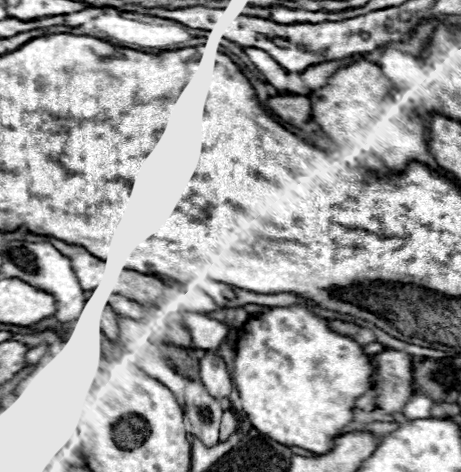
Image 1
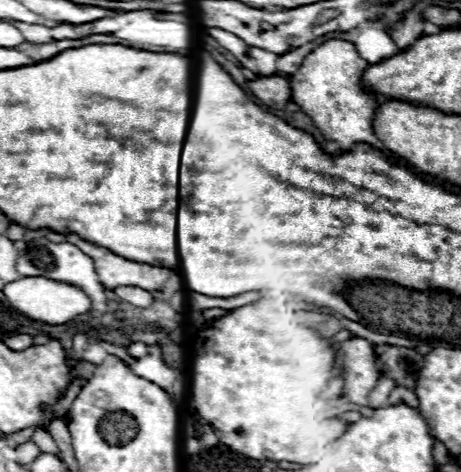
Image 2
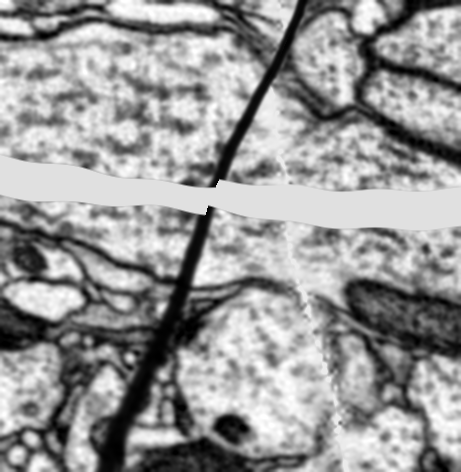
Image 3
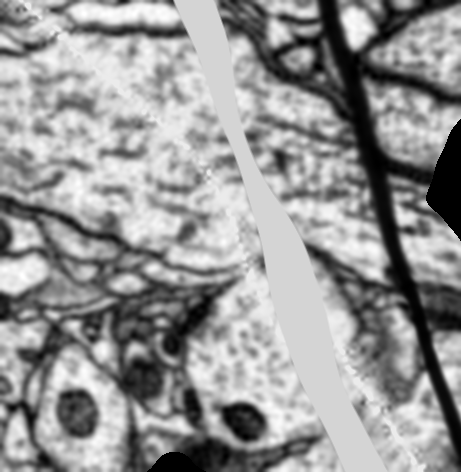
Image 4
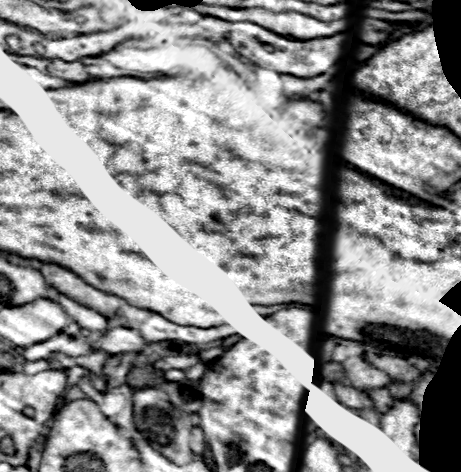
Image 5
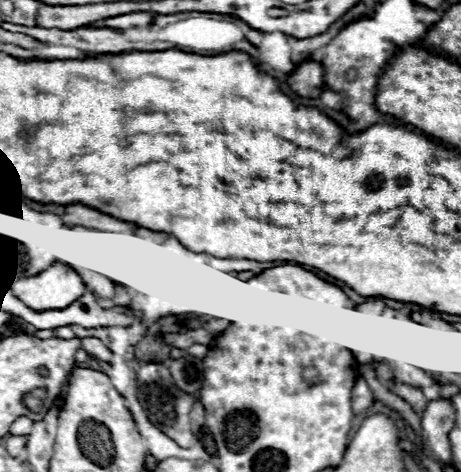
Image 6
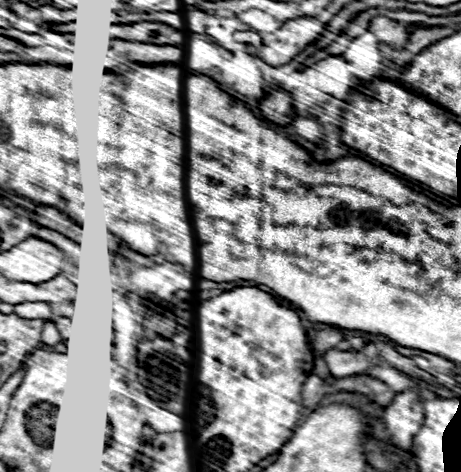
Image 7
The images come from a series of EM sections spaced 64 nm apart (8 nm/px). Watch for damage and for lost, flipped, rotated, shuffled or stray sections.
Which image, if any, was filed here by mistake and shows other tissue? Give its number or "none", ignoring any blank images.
none

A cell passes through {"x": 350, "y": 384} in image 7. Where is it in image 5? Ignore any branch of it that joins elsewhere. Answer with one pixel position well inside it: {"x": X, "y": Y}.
{"x": 384, "y": 401}

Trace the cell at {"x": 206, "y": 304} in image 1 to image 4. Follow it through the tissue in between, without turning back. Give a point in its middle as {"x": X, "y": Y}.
{"x": 126, "y": 283}

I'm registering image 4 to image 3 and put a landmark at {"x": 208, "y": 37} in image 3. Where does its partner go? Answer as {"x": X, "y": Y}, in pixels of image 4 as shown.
{"x": 164, "y": 34}

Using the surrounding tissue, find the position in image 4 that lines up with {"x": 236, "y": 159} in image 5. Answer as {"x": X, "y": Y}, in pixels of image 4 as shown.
{"x": 204, "y": 110}

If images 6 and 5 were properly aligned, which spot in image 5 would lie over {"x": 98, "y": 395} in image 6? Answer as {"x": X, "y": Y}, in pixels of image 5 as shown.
{"x": 87, "y": 426}

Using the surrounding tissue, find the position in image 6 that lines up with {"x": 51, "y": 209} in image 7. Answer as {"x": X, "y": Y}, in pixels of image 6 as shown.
{"x": 80, "y": 202}

